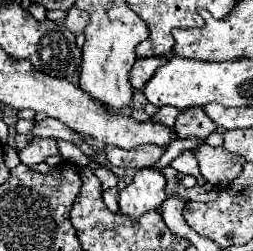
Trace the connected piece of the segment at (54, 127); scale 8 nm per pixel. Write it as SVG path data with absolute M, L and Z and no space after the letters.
M42 119L36 121L36 125L30 131L34 137L56 137L56 139L64 139L64 141L78 141L80 135L72 133L66 125L60 125L60 121L54 119Z

